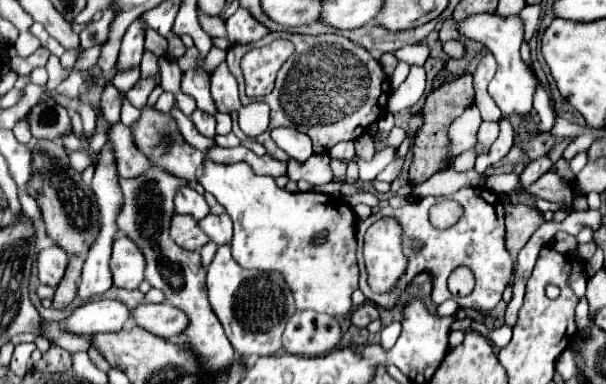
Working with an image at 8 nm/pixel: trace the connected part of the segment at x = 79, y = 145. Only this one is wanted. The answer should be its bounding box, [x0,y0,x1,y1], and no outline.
[62,135,88,151]

